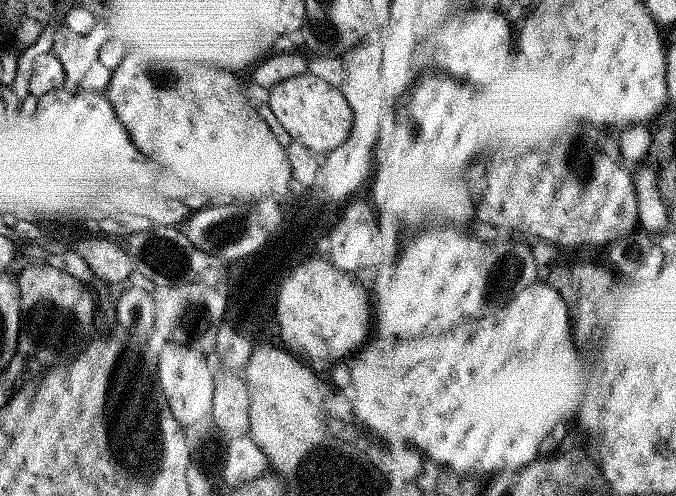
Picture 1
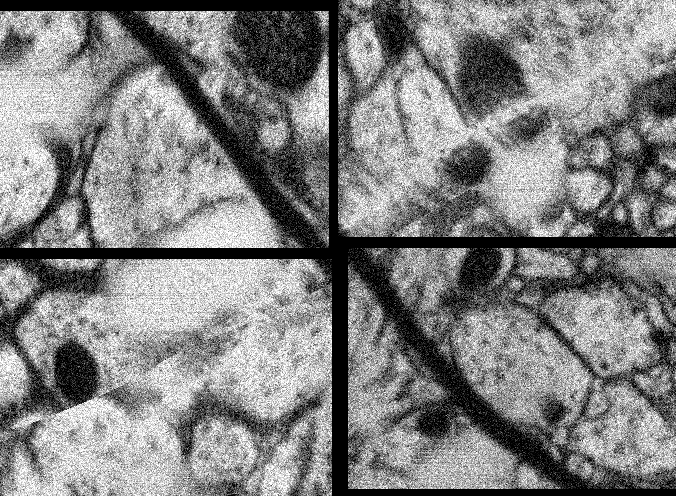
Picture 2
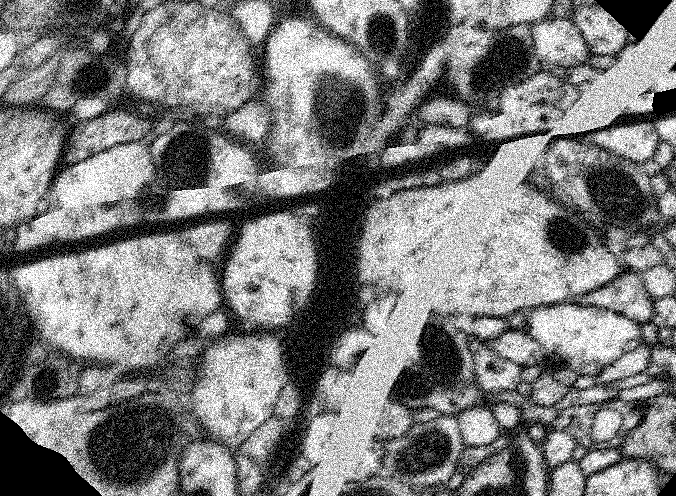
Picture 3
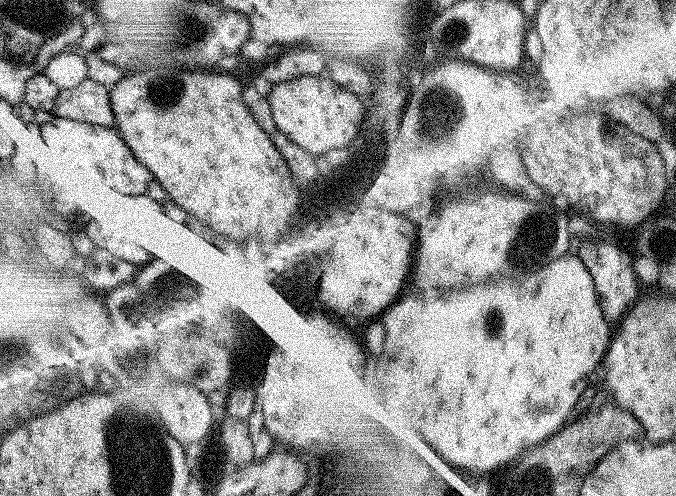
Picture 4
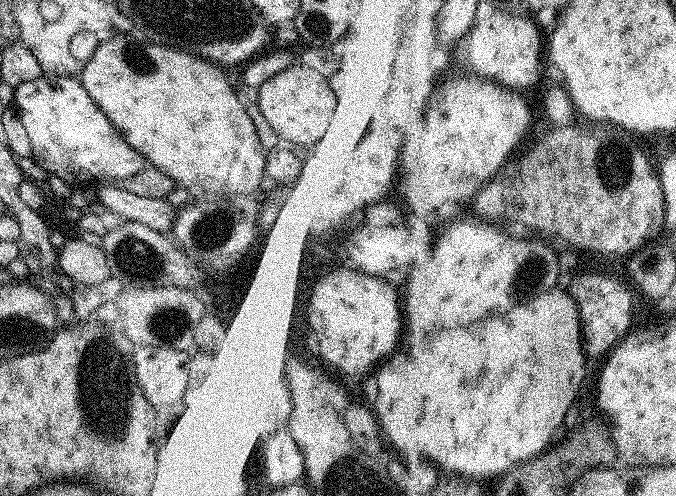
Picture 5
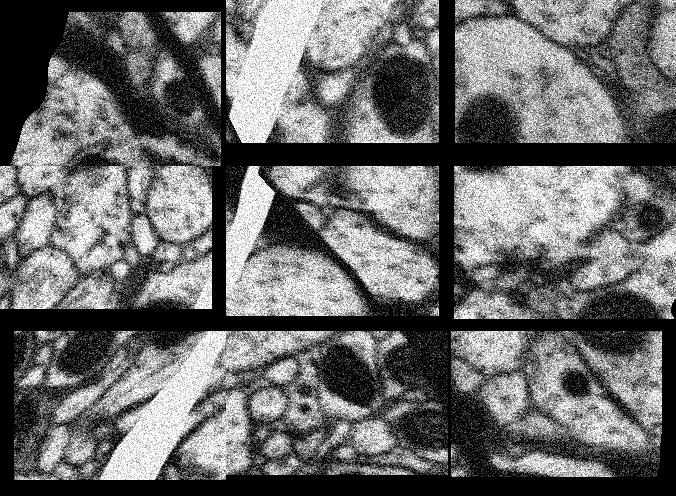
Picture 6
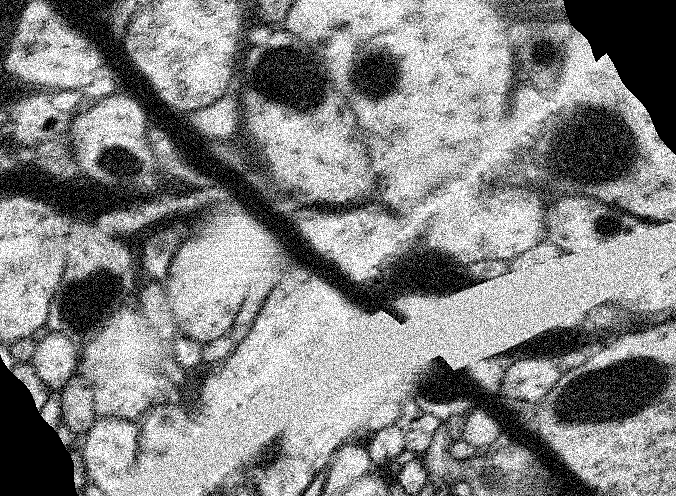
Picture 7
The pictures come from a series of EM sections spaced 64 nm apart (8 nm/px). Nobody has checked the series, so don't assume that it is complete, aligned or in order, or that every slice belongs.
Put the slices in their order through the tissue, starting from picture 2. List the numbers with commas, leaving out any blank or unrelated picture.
2, 5, 1, 4, 3, 7, 6

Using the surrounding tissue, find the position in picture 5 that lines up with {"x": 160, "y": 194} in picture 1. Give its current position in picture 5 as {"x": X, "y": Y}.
{"x": 139, "y": 190}

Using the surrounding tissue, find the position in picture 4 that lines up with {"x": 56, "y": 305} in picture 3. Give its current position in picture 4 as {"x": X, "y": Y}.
{"x": 489, "y": 446}

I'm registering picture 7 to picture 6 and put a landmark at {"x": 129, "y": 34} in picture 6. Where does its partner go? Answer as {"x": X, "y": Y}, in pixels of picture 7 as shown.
{"x": 33, "y": 139}

